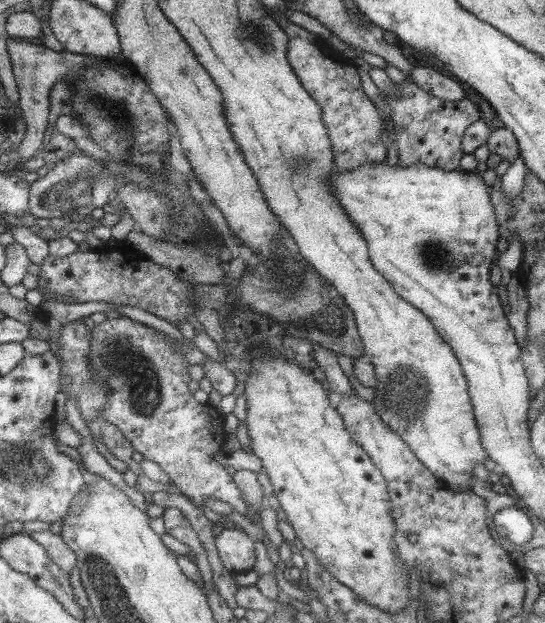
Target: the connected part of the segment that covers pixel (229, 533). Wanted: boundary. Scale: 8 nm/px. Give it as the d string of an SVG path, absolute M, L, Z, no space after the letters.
M228 525L215 536L214 547L222 567L228 572L240 574L252 571L254 548L246 533L230 528Z

